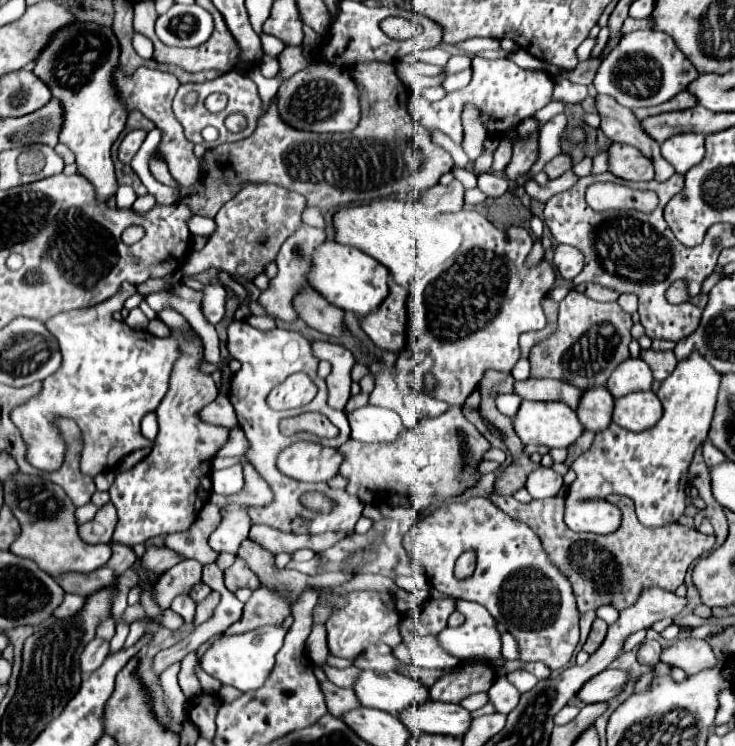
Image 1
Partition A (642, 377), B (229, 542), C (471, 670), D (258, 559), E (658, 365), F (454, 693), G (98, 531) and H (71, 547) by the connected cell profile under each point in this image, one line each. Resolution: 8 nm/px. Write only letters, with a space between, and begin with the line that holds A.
A
B
C F
D
E
G
H

